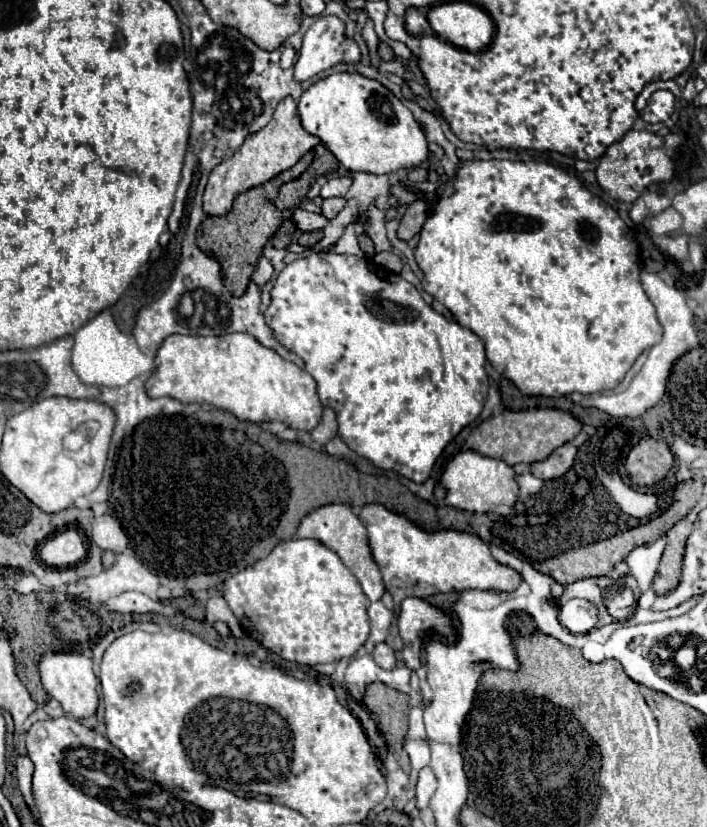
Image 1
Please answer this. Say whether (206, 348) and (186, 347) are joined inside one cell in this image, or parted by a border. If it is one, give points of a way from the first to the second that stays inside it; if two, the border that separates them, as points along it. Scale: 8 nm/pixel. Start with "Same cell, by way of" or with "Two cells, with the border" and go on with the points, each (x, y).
Same cell, by way of (197, 349)

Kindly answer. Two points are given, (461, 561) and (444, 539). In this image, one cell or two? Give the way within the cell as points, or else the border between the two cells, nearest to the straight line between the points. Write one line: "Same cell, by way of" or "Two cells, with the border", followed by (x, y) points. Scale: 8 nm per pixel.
Same cell, by way of (456, 540)

